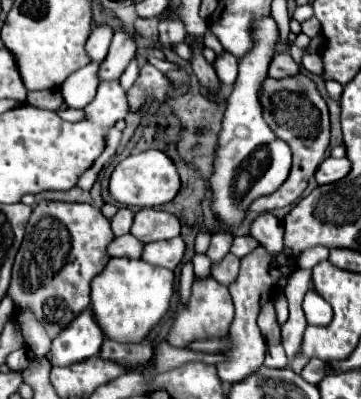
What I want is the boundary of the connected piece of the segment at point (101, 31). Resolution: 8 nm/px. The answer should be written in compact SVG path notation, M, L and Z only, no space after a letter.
M97 25L91 35L89 35L89 41L85 43L85 51L89 53L91 61L93 63L101 63L109 51L109 43L111 43L111 37L113 37L113 31L109 25Z

